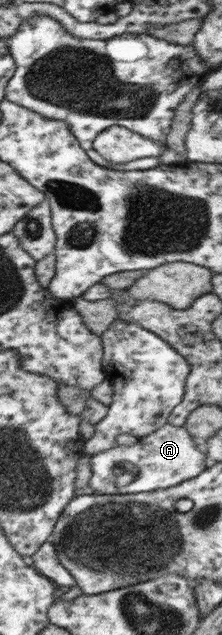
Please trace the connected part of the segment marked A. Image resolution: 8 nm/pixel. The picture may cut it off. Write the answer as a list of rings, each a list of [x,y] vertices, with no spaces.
[[[165,423],[155,432],[137,439],[132,446],[114,446],[90,455],[90,476],[88,479],[88,491],[96,495],[134,495],[142,492],[156,491],[170,488],[180,484],[183,480],[191,479],[200,474],[206,468],[205,453],[201,442],[192,437],[183,427],[174,427]]]

